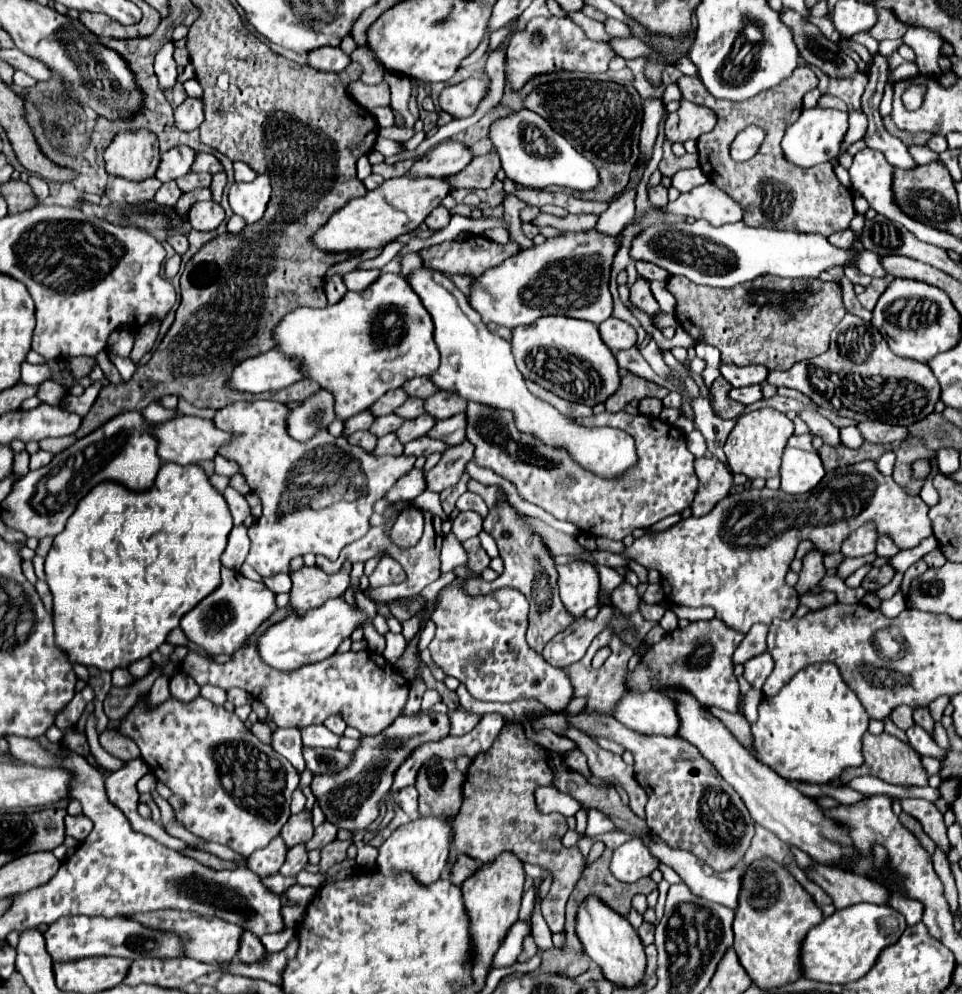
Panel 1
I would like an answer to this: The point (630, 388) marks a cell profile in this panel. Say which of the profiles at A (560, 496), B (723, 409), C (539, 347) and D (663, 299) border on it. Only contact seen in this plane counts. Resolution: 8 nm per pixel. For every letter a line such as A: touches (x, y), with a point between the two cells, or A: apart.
A: touches (613, 411)
B: apart
C: touches (617, 387)
D: apart

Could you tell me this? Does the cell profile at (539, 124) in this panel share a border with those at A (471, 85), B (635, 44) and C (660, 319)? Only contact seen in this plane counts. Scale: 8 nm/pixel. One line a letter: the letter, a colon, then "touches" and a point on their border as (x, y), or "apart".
A: apart
B: apart
C: apart

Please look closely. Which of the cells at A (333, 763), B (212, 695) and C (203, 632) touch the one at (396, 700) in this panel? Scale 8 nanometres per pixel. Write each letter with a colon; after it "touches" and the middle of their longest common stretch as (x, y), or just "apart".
A: apart
B: touches (215, 686)
C: touches (237, 649)

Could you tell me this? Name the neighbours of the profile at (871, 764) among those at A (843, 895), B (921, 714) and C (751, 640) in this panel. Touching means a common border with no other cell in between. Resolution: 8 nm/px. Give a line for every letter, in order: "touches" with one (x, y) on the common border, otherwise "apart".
A: apart
B: apart
C: apart

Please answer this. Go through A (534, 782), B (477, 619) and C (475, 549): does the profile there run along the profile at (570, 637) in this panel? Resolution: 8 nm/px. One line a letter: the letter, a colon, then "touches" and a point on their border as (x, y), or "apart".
A: apart
B: touches (549, 662)
C: apart

